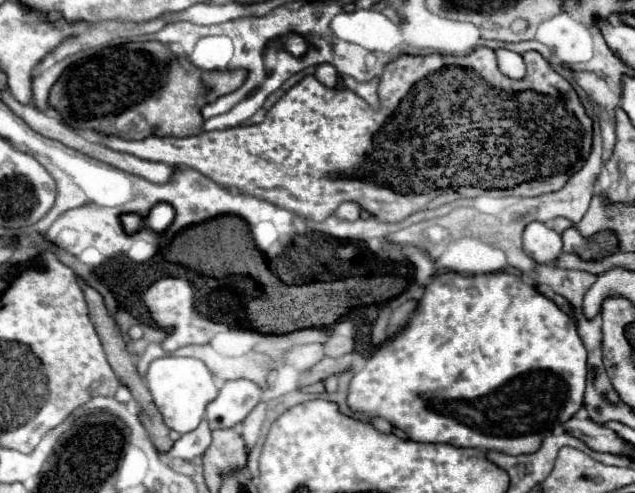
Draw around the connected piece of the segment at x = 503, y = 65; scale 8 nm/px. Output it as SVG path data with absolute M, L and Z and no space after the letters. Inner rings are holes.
M497 49L495 55L497 55L499 71L505 77L511 77L511 79L523 79L525 77L525 63L523 63L523 57L519 53L509 51L509 49Z

